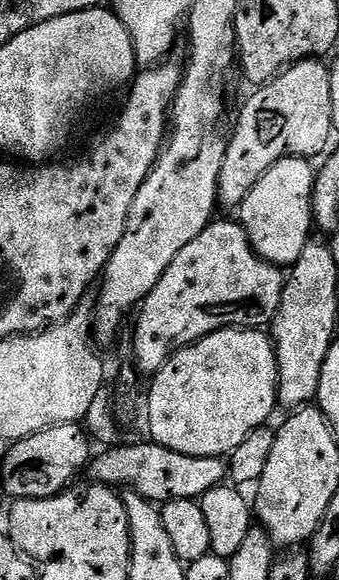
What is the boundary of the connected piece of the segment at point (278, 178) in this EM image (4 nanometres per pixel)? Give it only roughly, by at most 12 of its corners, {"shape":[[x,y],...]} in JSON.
{"shape":[[285,156],[252,186],[240,223],[283,270],[312,239],[316,168]]}

